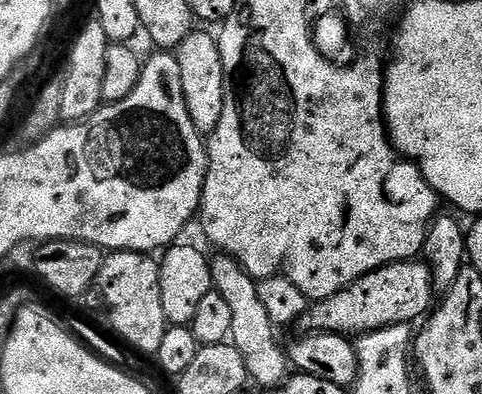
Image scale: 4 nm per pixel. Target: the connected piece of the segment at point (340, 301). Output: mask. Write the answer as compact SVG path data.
M425 260L397 261L353 281L347 289L341 289L328 299L313 302L305 310L307 313L302 317L301 328L343 335L375 333L377 329L387 329L390 325L410 325L417 317L425 318L435 301L434 280Z

